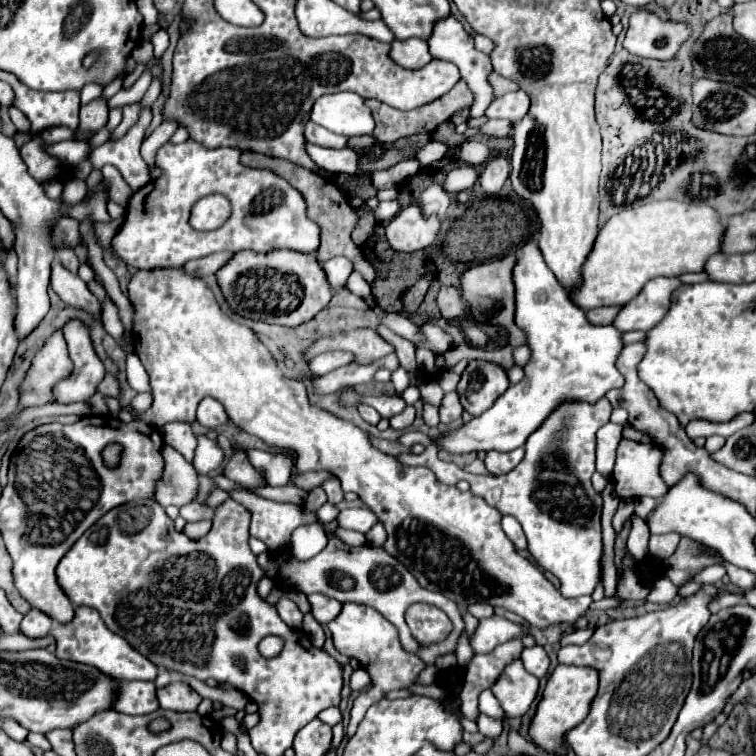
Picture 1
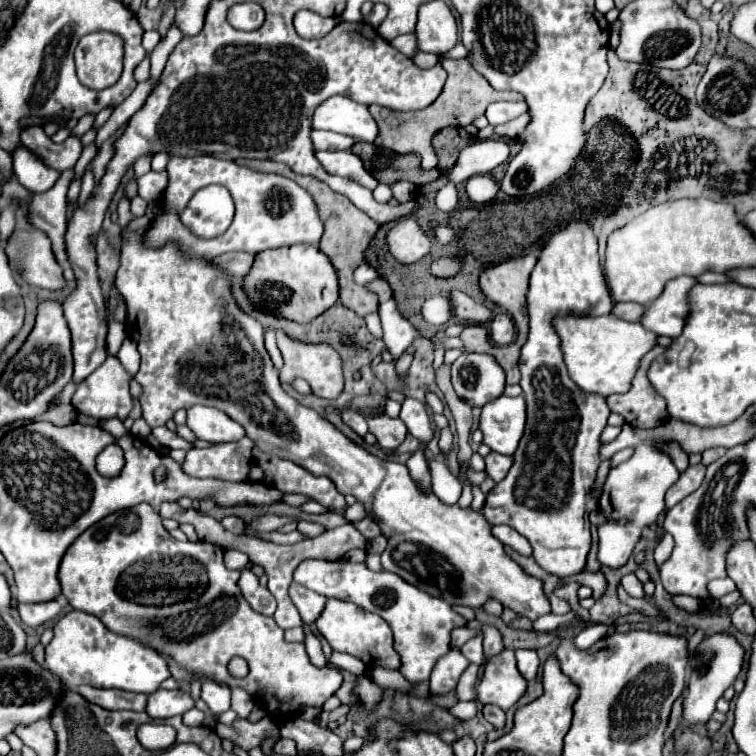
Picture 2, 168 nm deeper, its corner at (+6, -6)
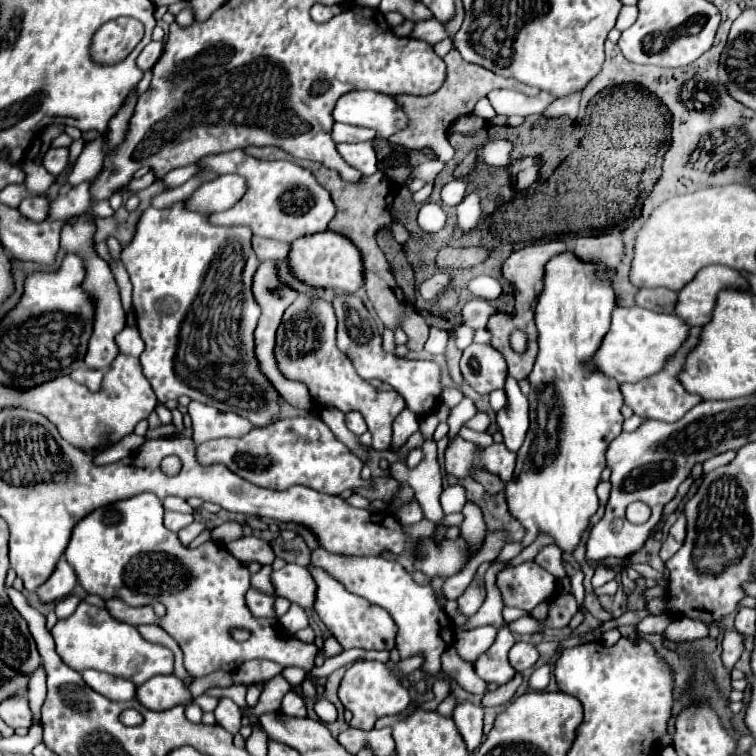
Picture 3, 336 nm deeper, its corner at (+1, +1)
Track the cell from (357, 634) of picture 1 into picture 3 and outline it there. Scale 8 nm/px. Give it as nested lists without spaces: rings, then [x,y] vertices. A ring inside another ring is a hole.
[[[308,566],[308,572],[312,574],[316,582],[316,602],[314,610],[318,612],[320,620],[328,626],[332,636],[340,642],[344,650],[350,648],[362,648],[362,650],[392,650],[394,638],[396,638],[396,624],[390,618],[390,614],[364,600],[362,596],[356,596],[344,588],[342,582],[338,582],[334,576],[330,576],[326,570],[318,566]]]

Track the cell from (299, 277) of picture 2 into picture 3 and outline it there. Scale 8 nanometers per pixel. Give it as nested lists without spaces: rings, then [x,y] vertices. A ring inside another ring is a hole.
[[[316,232],[302,236],[292,242],[290,252],[290,266],[294,274],[310,286],[316,288],[330,288],[340,292],[358,292],[364,284],[364,262],[362,252],[354,246],[354,242],[338,232]]]

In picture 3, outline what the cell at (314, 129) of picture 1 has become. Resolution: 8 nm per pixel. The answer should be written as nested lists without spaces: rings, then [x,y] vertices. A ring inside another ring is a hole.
[[[334,124],[332,130],[332,138],[336,142],[366,142],[366,140],[374,140],[376,132],[372,132],[370,128],[358,128],[358,126],[350,126],[350,124]]]

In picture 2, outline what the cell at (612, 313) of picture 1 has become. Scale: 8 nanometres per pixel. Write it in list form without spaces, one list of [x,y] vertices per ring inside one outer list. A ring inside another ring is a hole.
[[[615,303],[611,309],[611,315],[623,321],[639,321],[639,317],[643,315],[645,307],[639,303]]]

